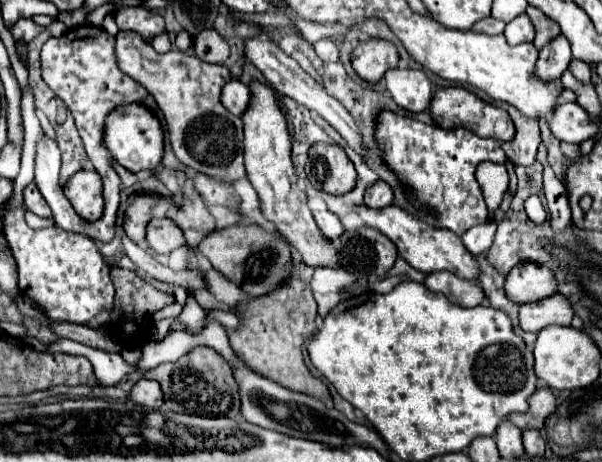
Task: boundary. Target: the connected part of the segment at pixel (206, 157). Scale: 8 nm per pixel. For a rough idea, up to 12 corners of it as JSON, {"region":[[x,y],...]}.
{"region":[[116,35],[118,67],[156,99],[174,155],[234,183],[244,123],[222,107],[232,73]]}

